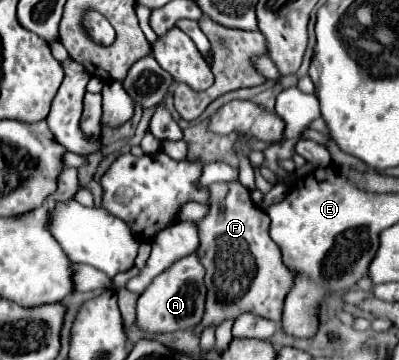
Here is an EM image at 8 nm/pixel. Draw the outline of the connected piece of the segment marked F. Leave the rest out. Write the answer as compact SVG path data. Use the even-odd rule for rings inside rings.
M240 180L212 184L210 202L208 216L198 222L200 246L196 250L206 268L208 298L206 314L194 332L200 334L208 324L218 326L226 318L236 318L242 312L256 312L280 322L282 302L286 300L290 286L294 286L294 276L282 262L278 246L270 240L270 220L266 212L250 200L250 192L240 184Z

